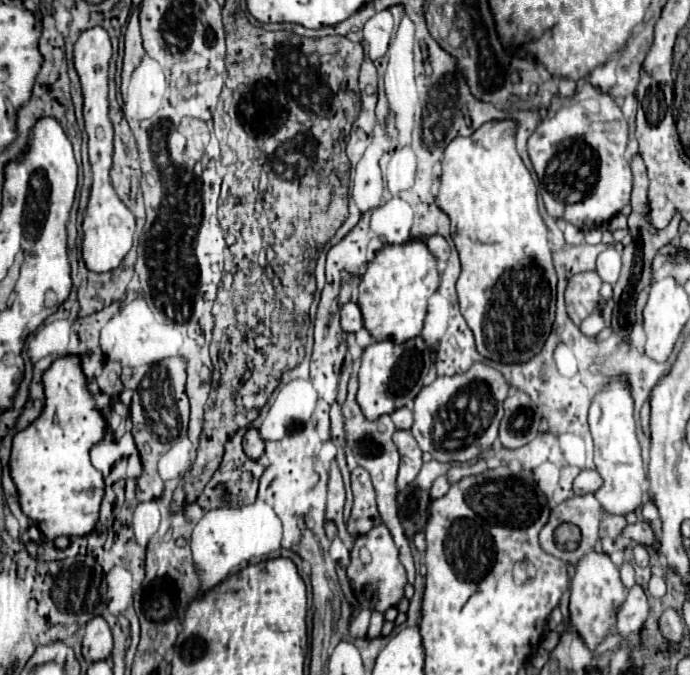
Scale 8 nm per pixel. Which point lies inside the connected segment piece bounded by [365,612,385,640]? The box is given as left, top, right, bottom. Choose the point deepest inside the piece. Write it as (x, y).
(377, 620)

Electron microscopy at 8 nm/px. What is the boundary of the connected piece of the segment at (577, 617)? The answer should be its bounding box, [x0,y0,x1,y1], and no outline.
[569,552,627,650]

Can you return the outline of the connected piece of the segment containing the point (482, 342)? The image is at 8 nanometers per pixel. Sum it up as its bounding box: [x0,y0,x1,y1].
[437,120,557,364]

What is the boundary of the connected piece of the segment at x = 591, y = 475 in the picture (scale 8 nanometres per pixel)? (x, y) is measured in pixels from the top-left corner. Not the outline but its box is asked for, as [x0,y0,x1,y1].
[573,470,603,496]

